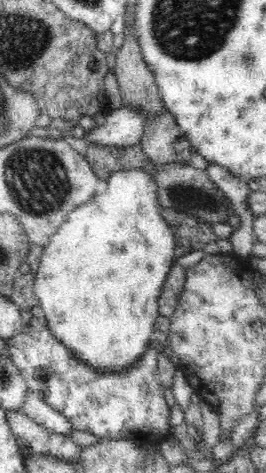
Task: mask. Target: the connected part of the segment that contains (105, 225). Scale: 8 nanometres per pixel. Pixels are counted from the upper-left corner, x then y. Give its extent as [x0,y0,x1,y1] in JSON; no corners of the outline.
[34,170,175,375]

